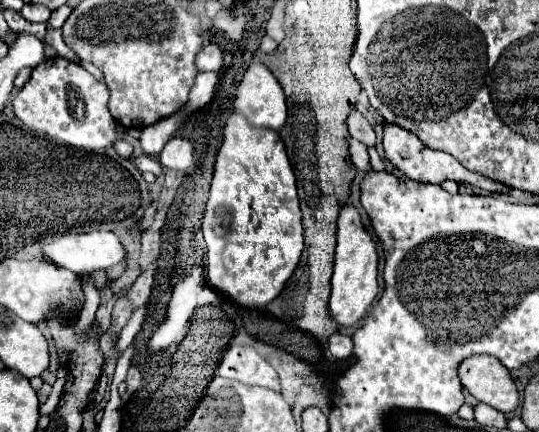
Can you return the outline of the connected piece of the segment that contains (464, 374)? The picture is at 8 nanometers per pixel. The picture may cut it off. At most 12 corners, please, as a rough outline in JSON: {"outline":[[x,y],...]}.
{"outline":[[489,355],[459,365],[465,389],[511,413],[519,391],[509,369]]}

